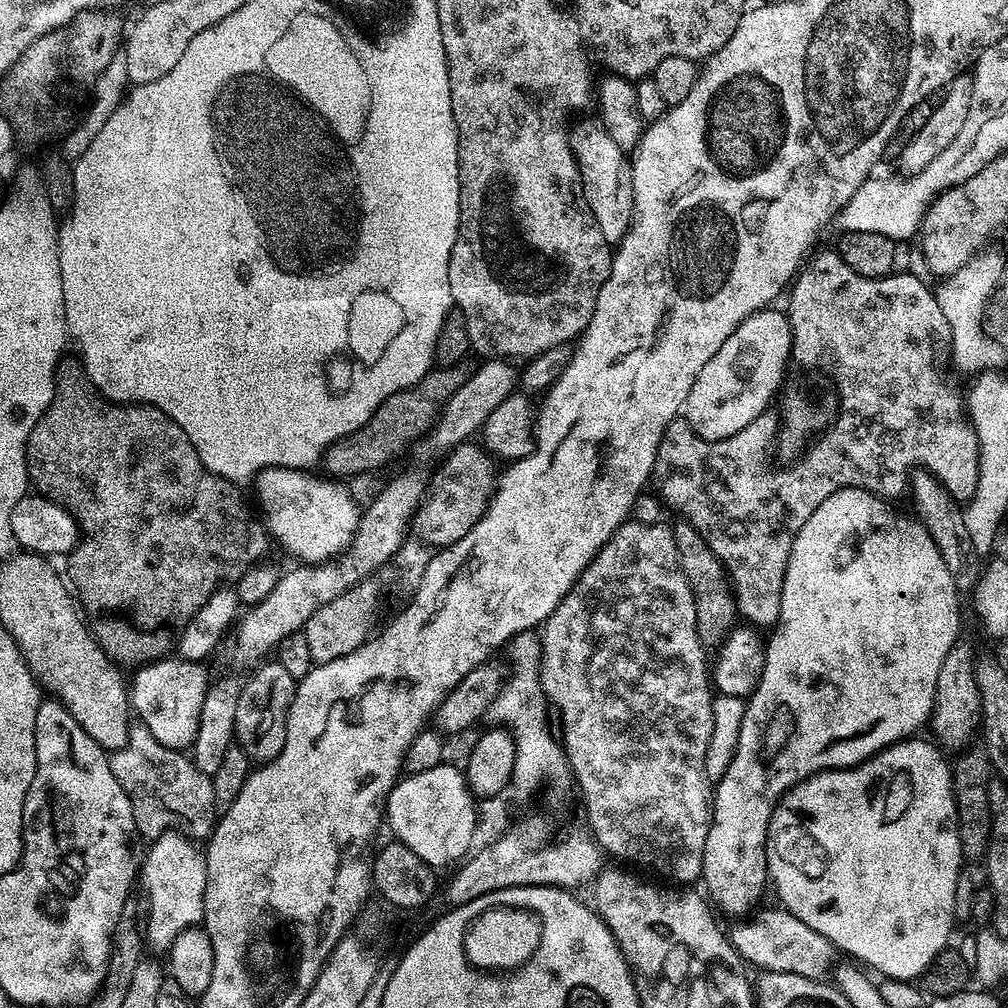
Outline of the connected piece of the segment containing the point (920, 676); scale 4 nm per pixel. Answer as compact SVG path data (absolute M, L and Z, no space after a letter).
M840 488L830 494L830 498L826 498L826 502L822 502L822 506L814 510L814 514L810 514L810 518L806 518L806 526L802 526L802 530L798 530L794 538L782 586L780 617L771 629L772 637L766 640L766 647L763 649L761 678L755 692L747 697L744 705L742 728L738 730L738 746L734 750L734 758L730 766L726 766L726 774L722 774L722 778L715 781L712 793L712 825L706 834L702 884L712 891L713 901L718 900L726 909L740 912L736 914L745 913L742 911L763 894L764 884L766 888L769 883L764 843L768 840L770 818L781 796L785 796L794 785L802 783L809 776L815 776L817 772L829 772L831 768L854 768L882 749L889 748L891 744L915 737L919 733L916 731L923 724L925 727L929 723L936 701L938 672L942 670L946 654L950 654L950 646L954 646L961 639L961 593L934 538L930 538L923 523L916 518L911 520L908 516L899 516L892 508L895 507L889 501L875 496L865 488Z

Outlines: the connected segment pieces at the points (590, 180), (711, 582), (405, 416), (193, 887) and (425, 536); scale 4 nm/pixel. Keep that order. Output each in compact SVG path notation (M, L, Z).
M599 123L576 124L573 128L571 125L567 135L590 214L602 230L602 238L606 238L610 246L615 246L632 224L632 169L629 157Z
M687 522L675 525L676 549L680 555L680 569L686 574L690 590L694 594L694 606L696 607L696 625L700 641L706 646L717 645L721 638L729 633L738 620L732 589L728 583L728 575L719 558L710 550L710 546L694 530L694 526Z
M433 367L412 388L402 390L398 394L390 394L378 410L363 426L346 434L341 440L335 440L324 449L320 457L319 467L324 467L329 477L343 478L342 476L364 476L375 468L391 462L395 456L400 456L412 440L419 441L435 424L440 414L442 405L458 390L458 386L464 384L465 373L459 367L442 368Z
M167 832L151 841L148 853L143 853L138 880L144 883L148 895L148 921L142 924L142 936L149 949L167 953L172 943L187 928L197 927L204 919L206 862L204 852L179 832Z
M475 443L459 444L443 457L440 469L427 481L423 499L417 506L410 521L410 532L416 540L424 545L439 550L449 544L458 542L488 508L488 497L494 491L493 461Z

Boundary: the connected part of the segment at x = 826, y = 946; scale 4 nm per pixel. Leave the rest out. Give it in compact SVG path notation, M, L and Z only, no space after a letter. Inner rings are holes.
M780 906L775 907L768 908L765 912L756 912L749 920L737 919L740 921L733 926L732 932L730 928L730 939L740 959L753 969L760 968L764 972L785 972L820 980L828 959L834 955L832 945L826 938L822 938L822 934L810 930L806 922L794 918L792 912Z

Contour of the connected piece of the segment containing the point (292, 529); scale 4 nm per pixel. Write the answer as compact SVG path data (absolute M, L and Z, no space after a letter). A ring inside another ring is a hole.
M267 468L259 473L254 481L256 494L260 502L262 522L268 534L292 555L297 561L314 564L327 560L346 549L357 528L360 508L356 506L351 496L339 485L339 481L314 478L311 473L301 469Z

